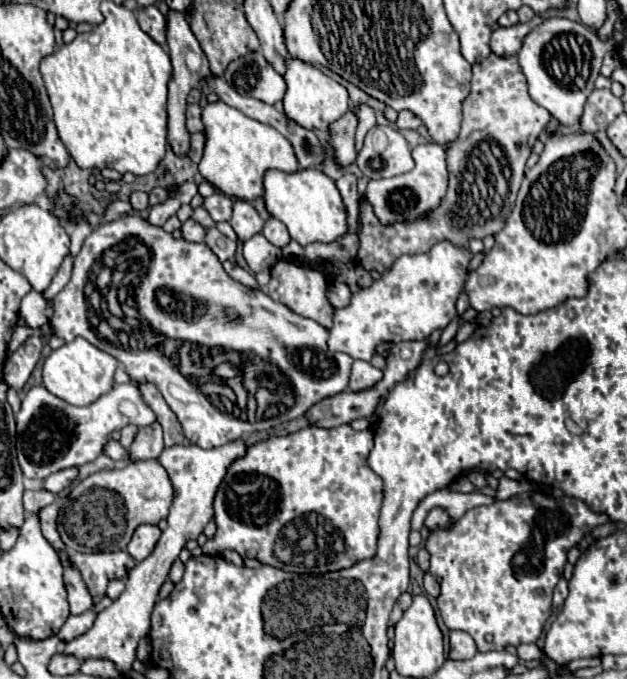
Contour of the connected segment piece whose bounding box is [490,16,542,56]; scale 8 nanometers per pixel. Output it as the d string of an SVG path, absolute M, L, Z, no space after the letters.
M534 16L532 22L526 22L526 24L516 24L510 28L498 26L492 32L492 40L490 40L492 52L496 56L516 56L520 50L520 42L522 42L524 34L528 34L528 30L532 30L540 22L542 22L542 16Z

